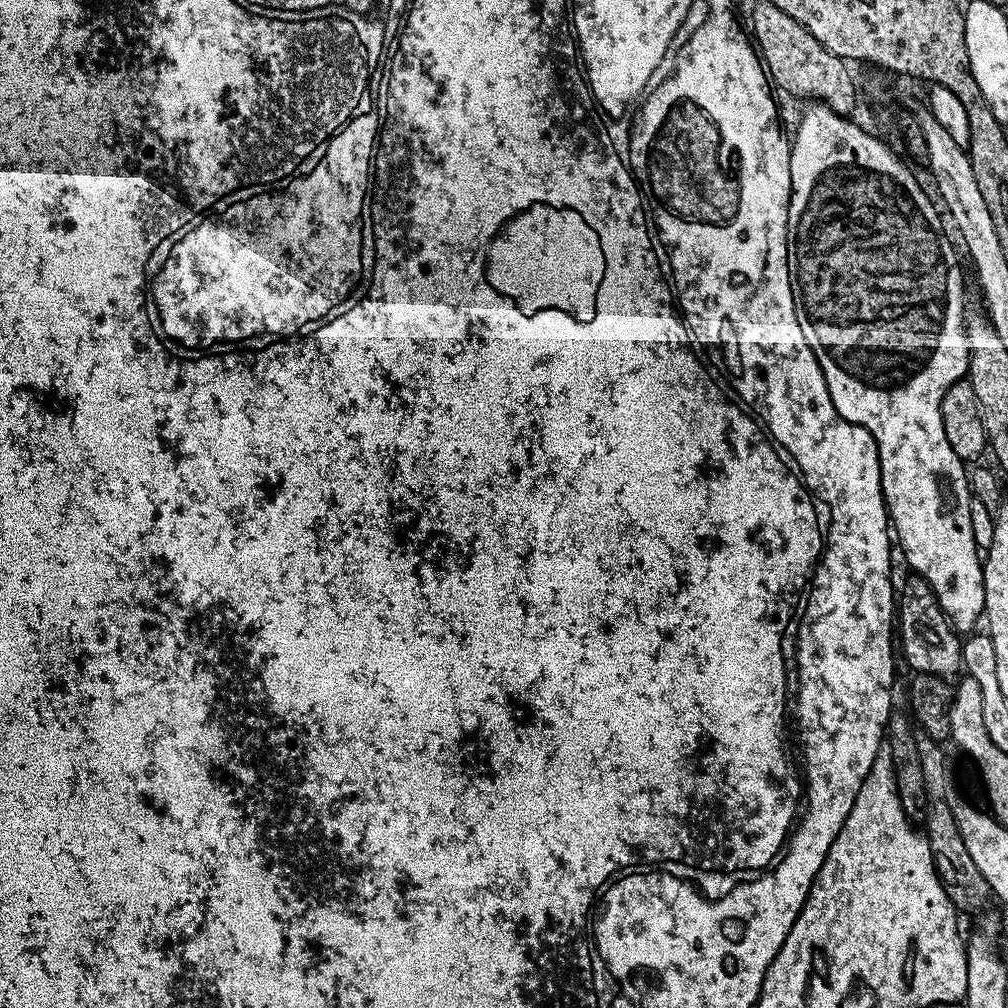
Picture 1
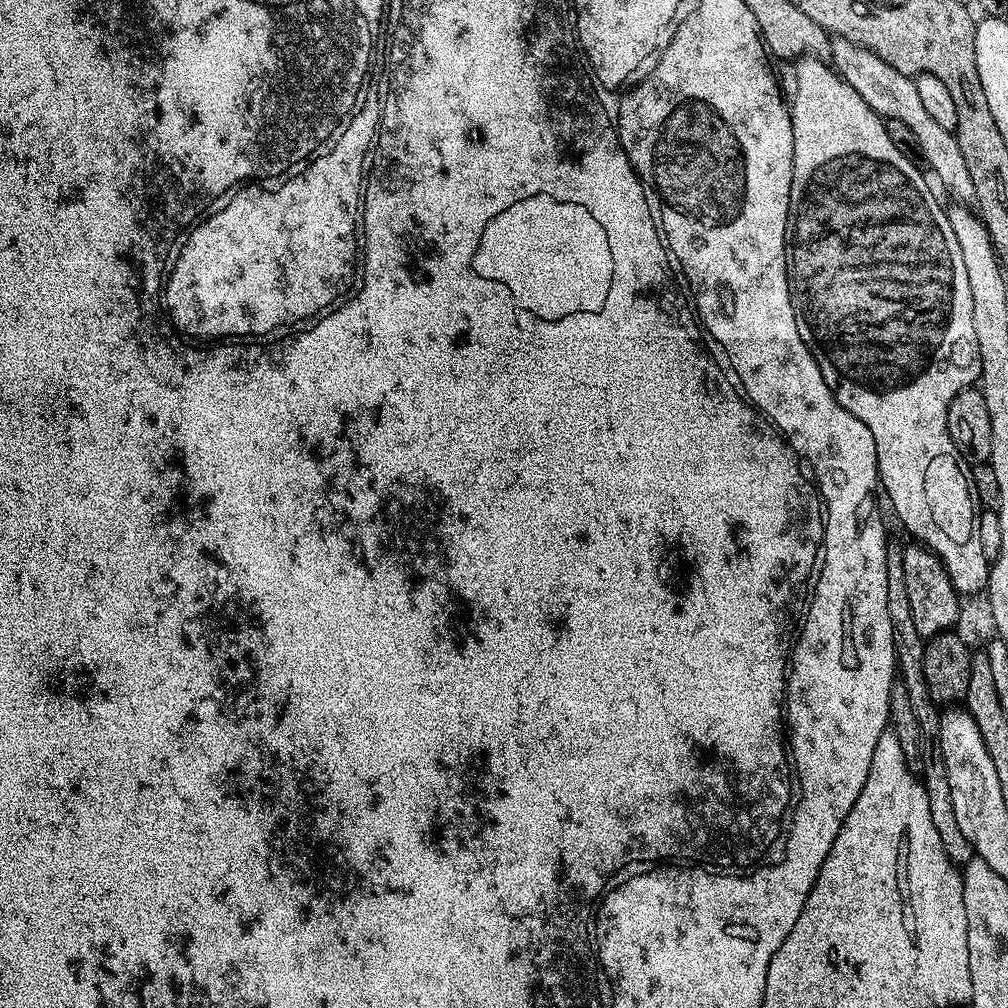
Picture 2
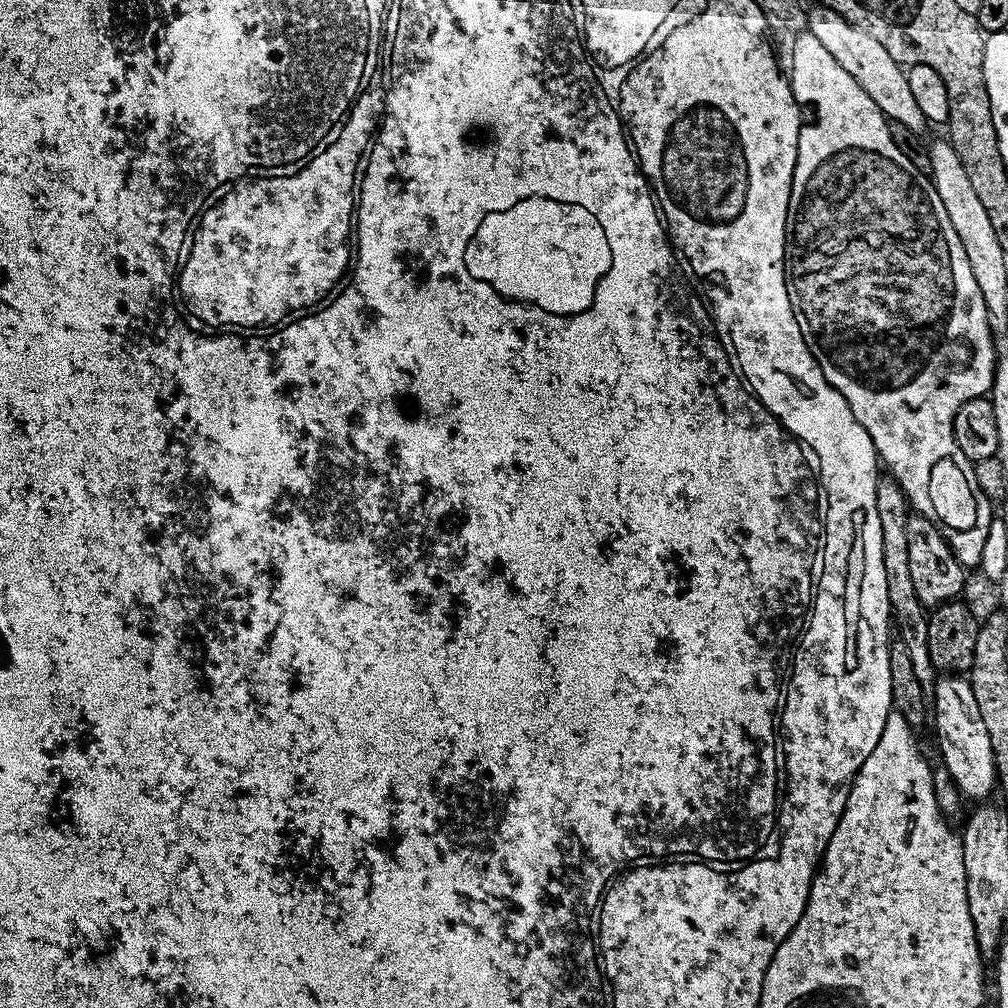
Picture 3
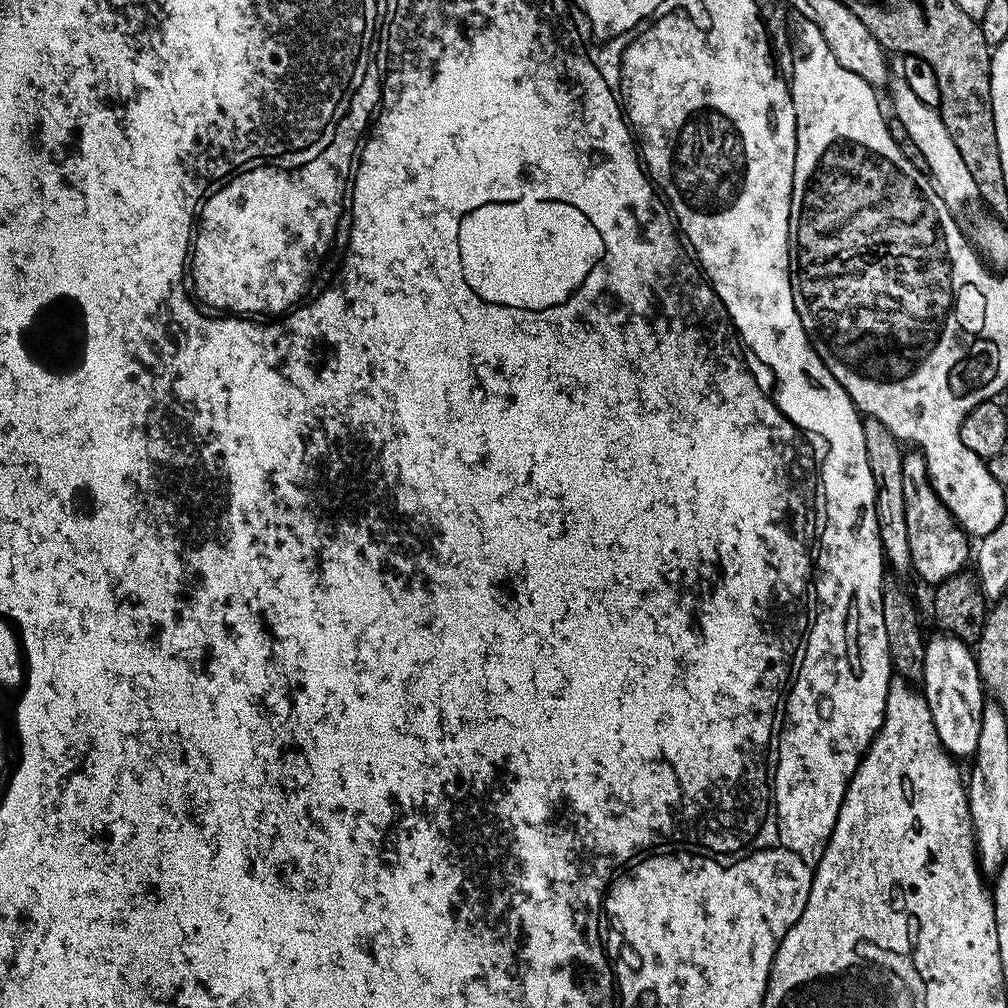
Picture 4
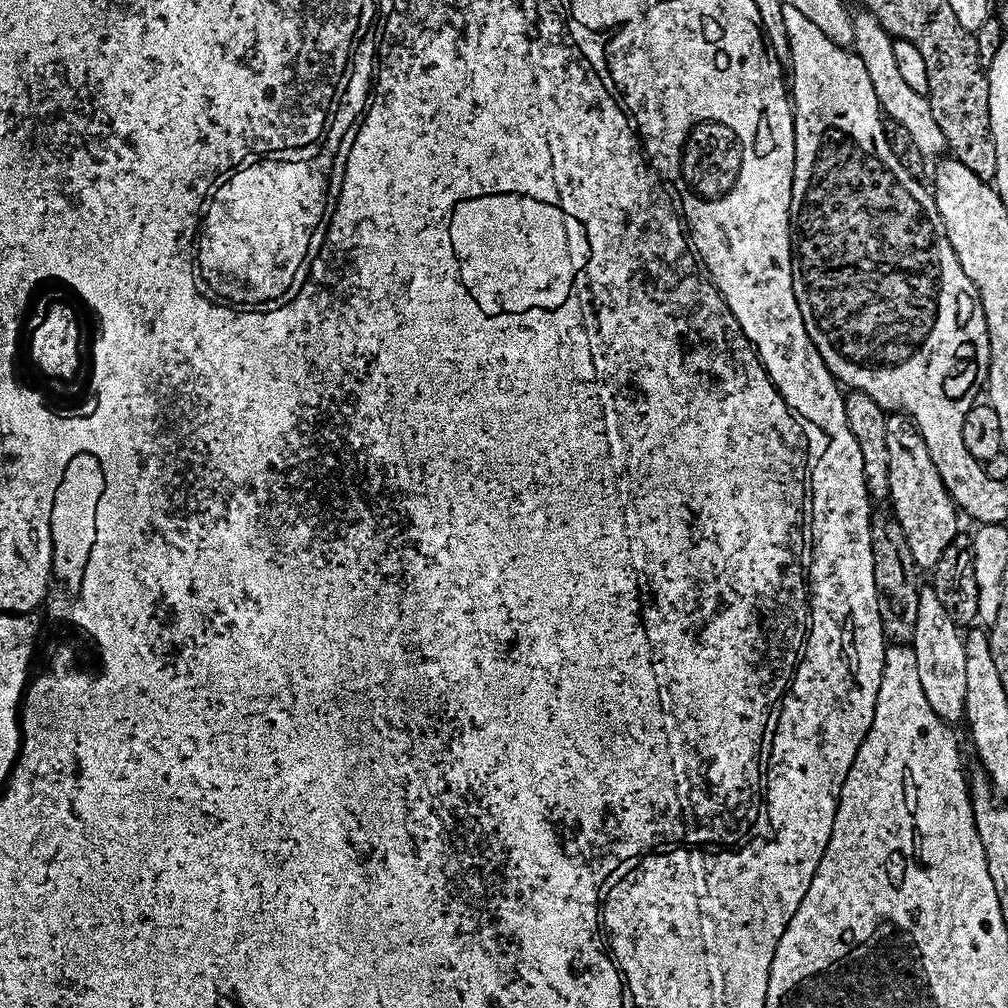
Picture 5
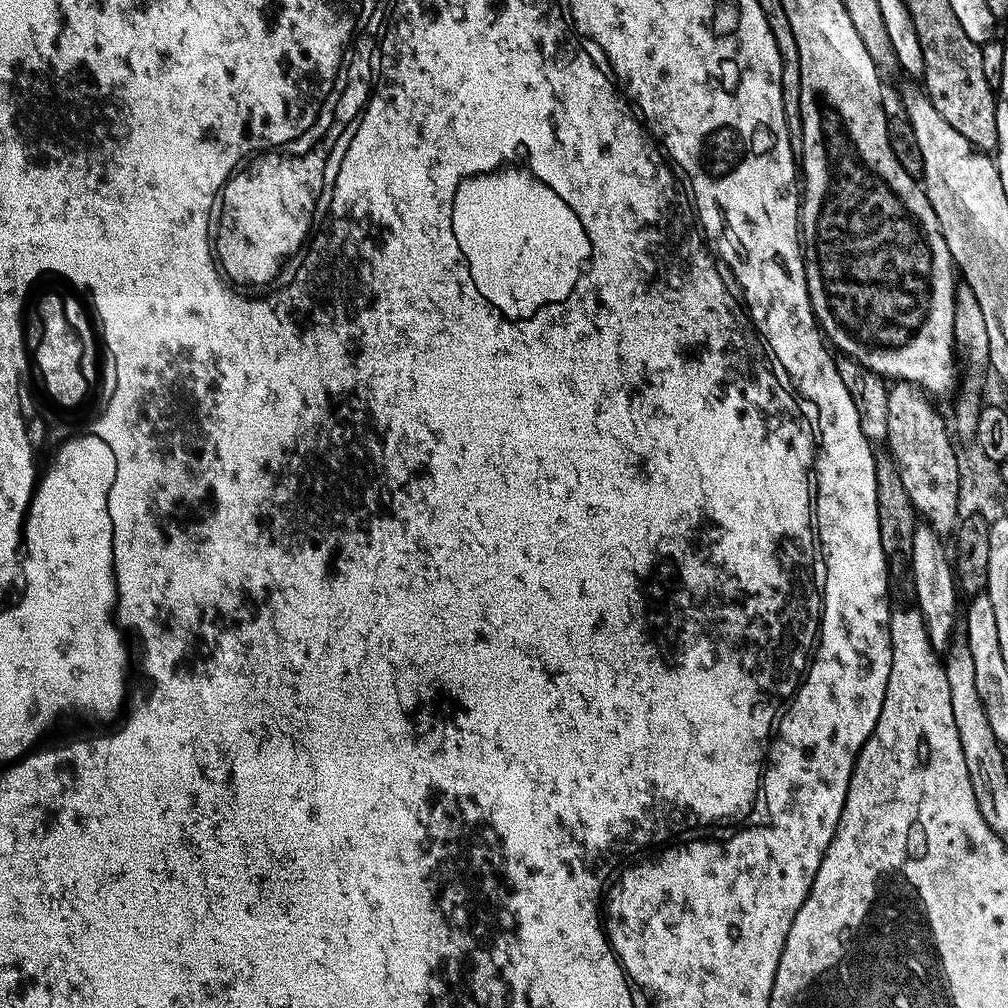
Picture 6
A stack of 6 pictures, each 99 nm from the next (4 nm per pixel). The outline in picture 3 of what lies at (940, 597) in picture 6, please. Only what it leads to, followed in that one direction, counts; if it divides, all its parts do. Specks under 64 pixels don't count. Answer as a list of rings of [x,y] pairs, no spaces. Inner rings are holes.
[[[960,674],[941,675],[936,681],[936,693],[933,694],[930,698],[930,708],[931,711],[934,713],[934,720],[936,716],[936,740],[938,743],[940,743],[939,759],[946,766],[946,770],[948,771],[948,773],[951,774],[952,783],[960,789],[961,793],[963,793],[963,795],[967,797],[967,799],[969,796],[970,799],[976,800],[972,802],[980,802],[983,801],[985,798],[991,797],[988,795],[990,795],[991,792],[993,795],[994,789],[997,787],[998,784],[998,781],[996,779],[996,767],[994,766],[994,754],[992,753],[992,747],[990,746],[990,734],[986,734],[986,726],[982,722],[982,714],[978,714],[978,702],[974,699],[974,690],[972,689],[971,683],[969,683],[969,681]]]

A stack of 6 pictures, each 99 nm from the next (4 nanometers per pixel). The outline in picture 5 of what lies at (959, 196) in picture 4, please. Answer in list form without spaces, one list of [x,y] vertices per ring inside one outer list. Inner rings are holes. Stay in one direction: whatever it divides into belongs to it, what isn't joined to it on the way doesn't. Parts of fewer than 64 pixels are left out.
[[[867,10],[852,12],[854,26],[854,51],[860,61],[866,66],[866,74],[870,74],[870,82],[874,86],[874,94],[880,103],[881,113],[885,117],[897,120],[906,126],[907,131],[914,138],[915,145],[927,158],[939,157],[940,151],[945,151],[946,141],[938,122],[934,122],[934,110],[930,106],[928,96],[918,94],[918,90],[911,88],[901,71],[898,70],[898,58],[894,58],[894,39],[891,31],[880,25],[875,14]]]

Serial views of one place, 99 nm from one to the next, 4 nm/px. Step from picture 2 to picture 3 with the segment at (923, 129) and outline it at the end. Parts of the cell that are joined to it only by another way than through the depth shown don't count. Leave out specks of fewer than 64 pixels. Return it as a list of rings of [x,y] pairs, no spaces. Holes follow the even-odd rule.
[[[821,6],[807,9],[806,28],[814,34],[814,38],[818,38],[818,42],[822,42],[822,46],[826,46],[826,51],[834,57],[834,62],[838,62],[838,66],[842,66],[842,70],[846,70],[846,74],[850,74],[850,78],[854,78],[854,82],[858,82],[858,86],[870,94],[874,106],[878,106],[885,118],[902,122],[916,133],[924,132],[926,121],[922,110],[918,110],[918,102],[914,102],[908,73],[902,65],[894,62],[894,58],[890,58],[886,46],[882,46],[878,38],[873,38],[865,30],[852,25],[842,14]]]

